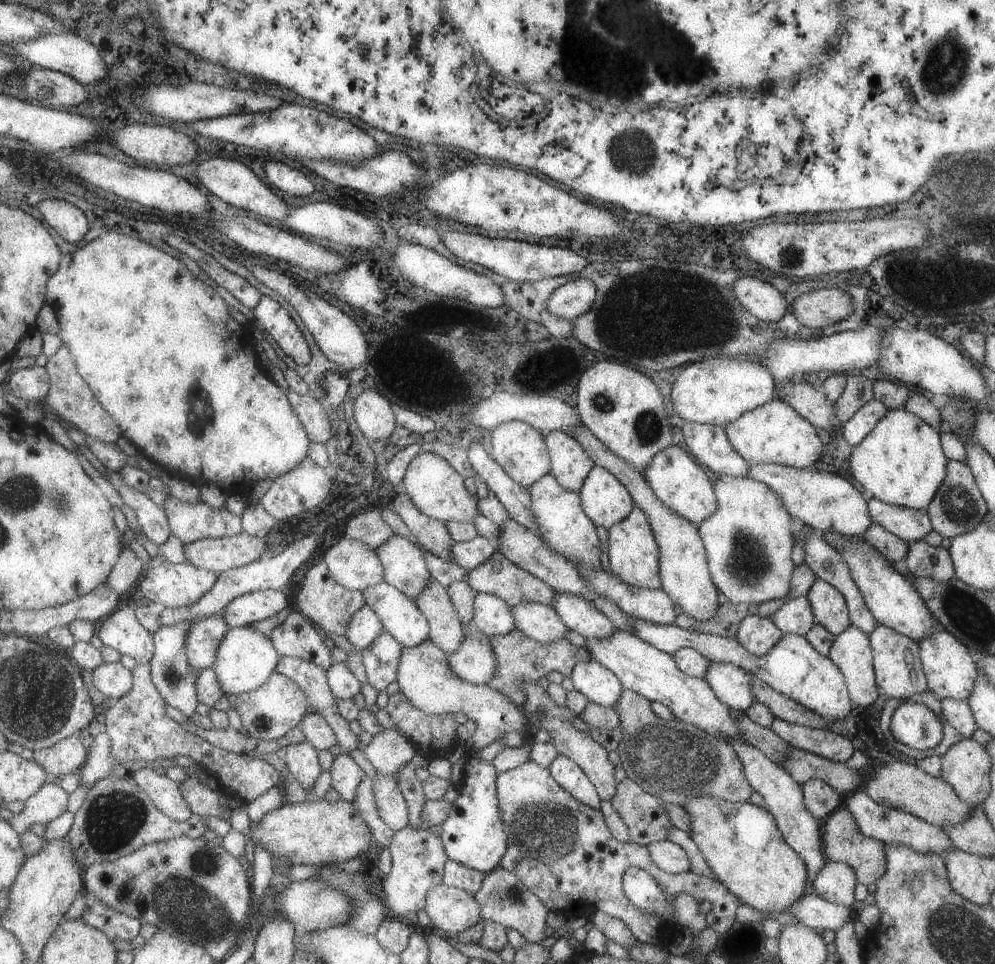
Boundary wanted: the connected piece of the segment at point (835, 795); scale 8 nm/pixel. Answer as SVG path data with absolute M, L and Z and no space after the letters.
M809 779L801 785L801 796L815 820L821 821L842 805L842 796L821 779Z

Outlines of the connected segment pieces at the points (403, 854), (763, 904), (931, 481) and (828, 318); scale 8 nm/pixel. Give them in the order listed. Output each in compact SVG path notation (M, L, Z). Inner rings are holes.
M409 825L393 835L388 847L392 856L392 869L383 877L383 894L388 910L393 916L407 916L425 911L427 894L444 883L444 871L450 856L447 854L441 835L425 826L413 828Z
M691 796L681 808L689 819L689 838L699 848L715 879L735 895L739 903L769 914L783 912L804 894L806 866L783 840L766 808L751 802L715 800L713 796Z
M901 408L887 410L871 432L852 446L849 469L873 498L891 506L923 510L943 482L947 462L941 450L940 432Z
M835 288L811 290L797 296L789 310L799 324L810 329L827 328L849 316L849 296Z

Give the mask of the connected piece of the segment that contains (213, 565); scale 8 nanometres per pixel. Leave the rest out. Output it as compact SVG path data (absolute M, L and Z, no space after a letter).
M245 531L232 537L207 538L185 543L185 554L187 554L187 558L189 558L189 564L216 572L219 575L227 570L251 565L255 561L261 560L265 557L265 554L263 554L265 550L269 549L267 548L267 542L265 542L264 538L251 536Z

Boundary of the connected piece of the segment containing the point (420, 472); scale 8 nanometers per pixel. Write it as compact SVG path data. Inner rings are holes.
M421 454L414 458L405 474L403 484L419 510L441 522L447 523L451 520L469 522L480 514L479 498L475 498L467 490L465 478L448 460L438 454Z

